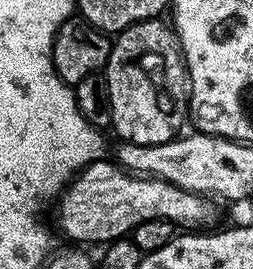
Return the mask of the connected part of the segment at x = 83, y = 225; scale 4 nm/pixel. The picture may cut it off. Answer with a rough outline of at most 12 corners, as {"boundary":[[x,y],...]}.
{"boundary":[[111,159],[58,197],[77,245],[107,246],[147,220],[200,230],[211,199]]}

